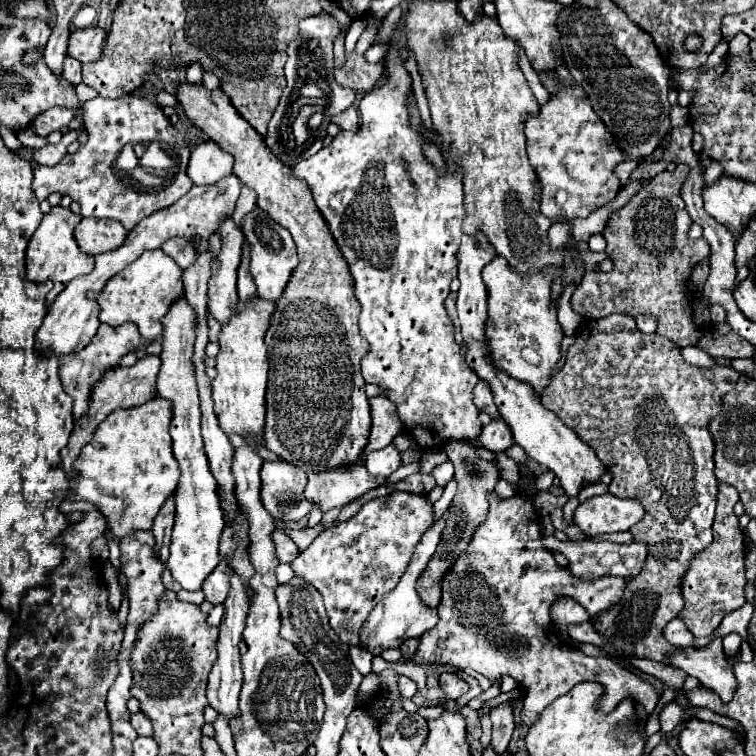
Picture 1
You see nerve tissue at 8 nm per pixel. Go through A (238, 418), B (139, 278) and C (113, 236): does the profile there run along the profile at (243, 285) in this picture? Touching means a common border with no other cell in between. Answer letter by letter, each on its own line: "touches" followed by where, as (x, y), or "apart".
A: touches (247, 300)
B: apart
C: apart

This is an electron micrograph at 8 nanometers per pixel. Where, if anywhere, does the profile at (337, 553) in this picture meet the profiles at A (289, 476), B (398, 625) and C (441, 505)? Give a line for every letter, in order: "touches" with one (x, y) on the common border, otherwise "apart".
A: apart
B: touches (397, 581)
C: touches (432, 514)

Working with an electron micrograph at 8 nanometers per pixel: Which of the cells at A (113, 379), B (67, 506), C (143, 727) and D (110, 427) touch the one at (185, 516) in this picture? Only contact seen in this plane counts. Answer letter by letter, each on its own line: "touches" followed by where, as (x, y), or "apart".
A: touches (157, 375)
B: apart
C: apart
D: touches (171, 439)

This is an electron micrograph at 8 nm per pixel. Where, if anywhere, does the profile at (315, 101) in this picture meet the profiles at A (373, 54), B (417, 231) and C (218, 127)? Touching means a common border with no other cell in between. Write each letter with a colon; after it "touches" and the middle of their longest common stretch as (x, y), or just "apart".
A: apart
B: touches (307, 157)
C: touches (275, 155)

